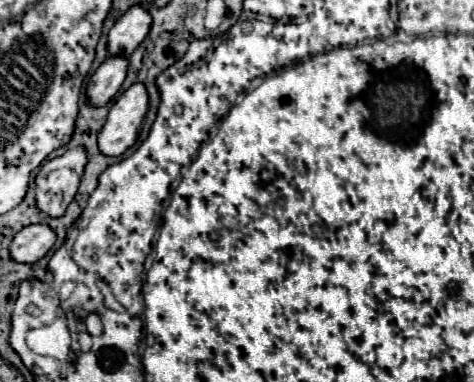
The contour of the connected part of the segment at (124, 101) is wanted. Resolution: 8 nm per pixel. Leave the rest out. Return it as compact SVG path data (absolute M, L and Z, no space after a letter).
M143 84L127 88L109 108L107 120L97 134L97 144L103 156L121 156L135 144L143 116L147 114L147 92Z

